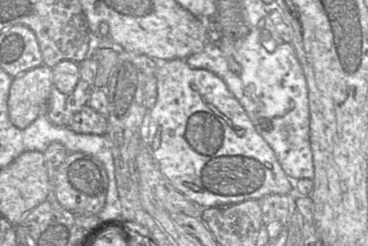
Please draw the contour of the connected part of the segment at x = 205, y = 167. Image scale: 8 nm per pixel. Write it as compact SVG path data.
M185 60L158 61L157 98L140 128L143 145L173 187L201 208L223 207L294 191L276 155L256 131L245 109L223 80L204 69L193 69Z

